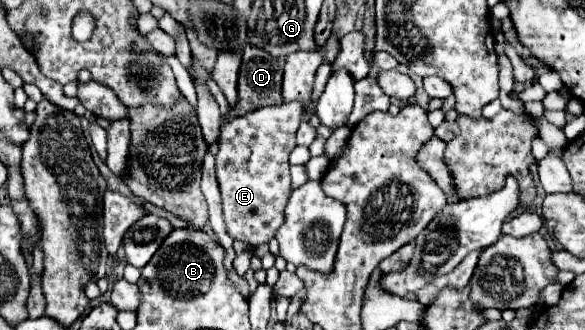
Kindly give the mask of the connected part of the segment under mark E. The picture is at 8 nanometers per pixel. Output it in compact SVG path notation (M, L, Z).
M284 103L234 117L222 127L216 175L222 189L226 229L232 239L250 245L268 243L284 223L284 209L292 193L288 155L296 147L296 131L302 117L302 103Z

